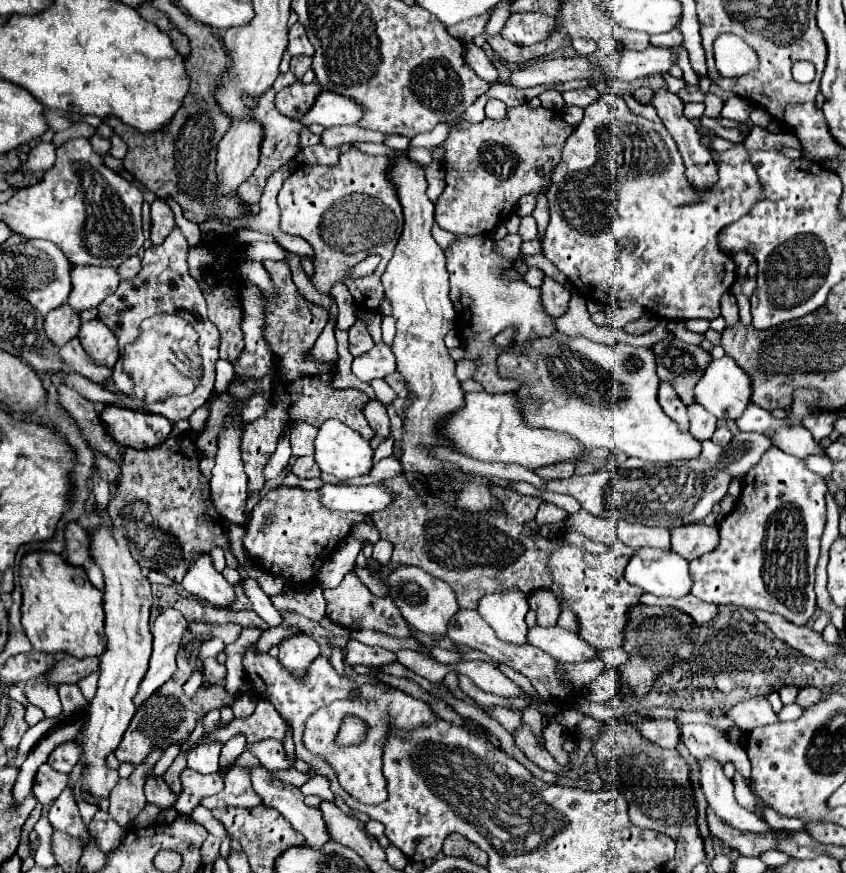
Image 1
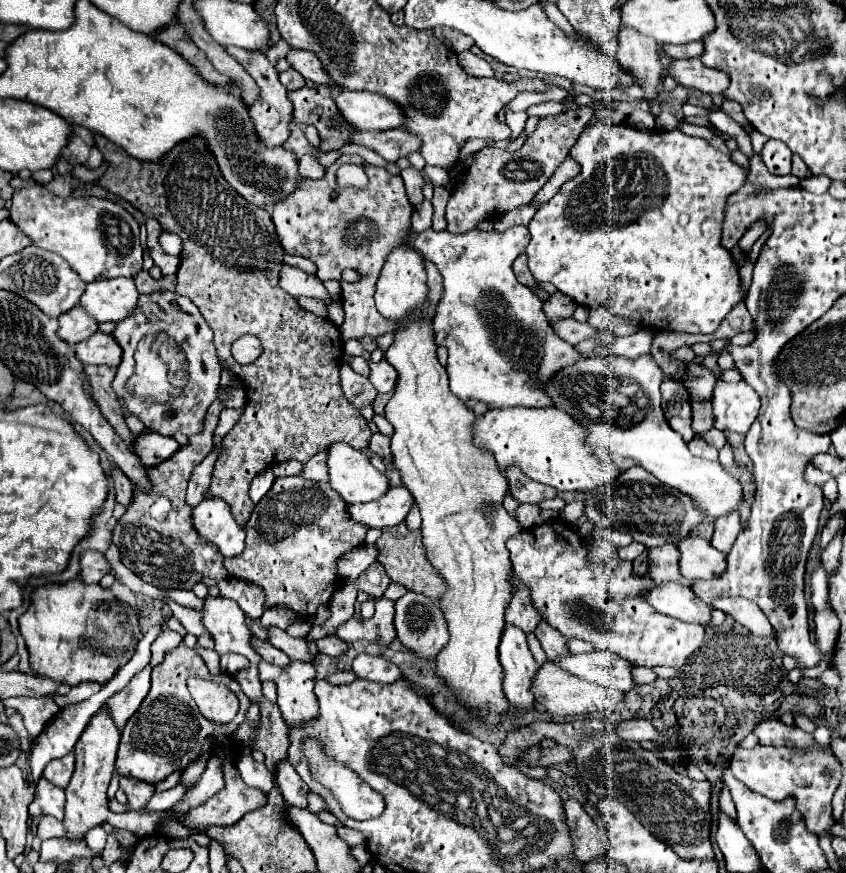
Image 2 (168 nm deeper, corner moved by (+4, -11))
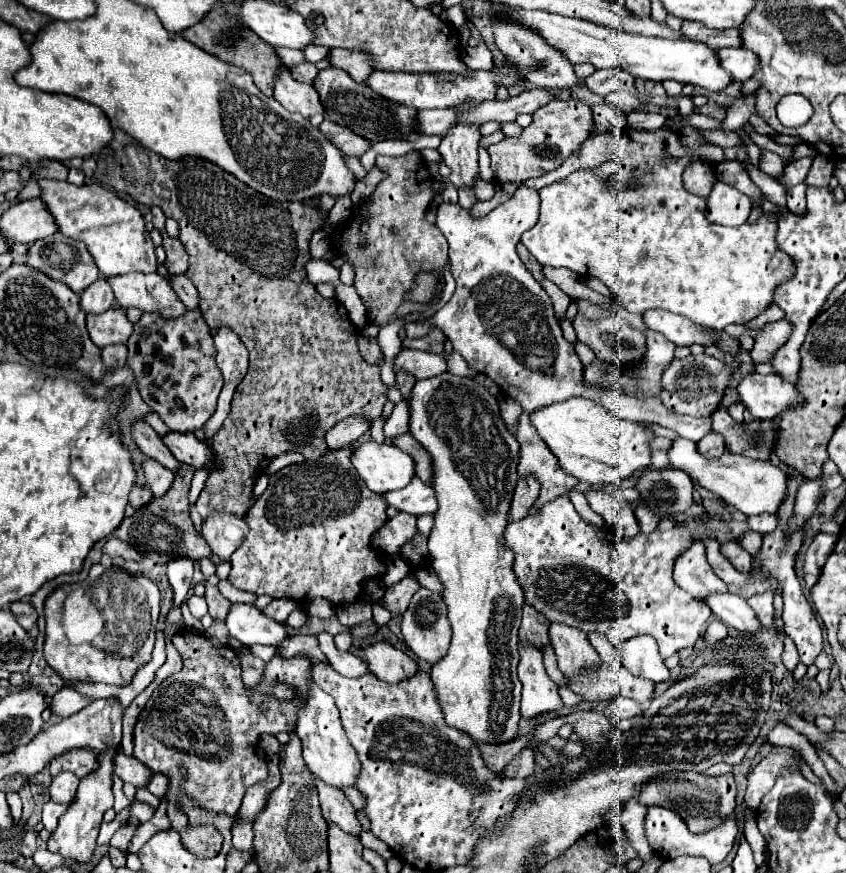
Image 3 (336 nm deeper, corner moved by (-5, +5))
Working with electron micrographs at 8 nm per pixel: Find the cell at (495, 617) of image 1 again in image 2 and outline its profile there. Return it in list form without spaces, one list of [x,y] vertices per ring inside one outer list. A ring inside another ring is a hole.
[[[506,624],[500,638],[500,664],[504,668],[504,694],[516,708],[532,708],[532,678],[538,664],[526,644],[526,634],[514,624]]]

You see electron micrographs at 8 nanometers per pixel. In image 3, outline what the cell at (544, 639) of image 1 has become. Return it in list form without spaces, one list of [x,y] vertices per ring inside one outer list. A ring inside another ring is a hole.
[[[635,636],[633,640],[627,640],[623,652],[625,668],[641,678],[647,678],[651,682],[665,682],[669,680],[669,668],[665,666],[663,658],[659,656],[655,638],[651,636]]]

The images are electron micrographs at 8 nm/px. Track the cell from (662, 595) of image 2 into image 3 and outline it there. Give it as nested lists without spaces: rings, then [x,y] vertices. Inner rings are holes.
[[[727,592],[727,594],[713,594],[713,596],[705,598],[703,602],[727,626],[731,626],[731,628],[735,628],[735,630],[739,630],[739,632],[743,632],[747,636],[759,634],[761,622],[757,618],[755,610],[747,604],[745,598]]]

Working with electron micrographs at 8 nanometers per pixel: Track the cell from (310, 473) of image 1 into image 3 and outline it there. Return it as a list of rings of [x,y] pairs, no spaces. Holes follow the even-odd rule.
[[[349,416],[341,420],[331,432],[327,432],[327,446],[329,450],[343,448],[359,440],[365,432],[369,432],[369,428],[371,428],[371,420],[367,420],[365,416]]]

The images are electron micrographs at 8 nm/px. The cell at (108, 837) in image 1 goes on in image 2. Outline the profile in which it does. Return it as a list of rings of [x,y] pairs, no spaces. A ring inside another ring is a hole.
[[[102,826],[92,828],[92,830],[86,834],[84,840],[86,840],[86,844],[88,844],[90,850],[94,850],[96,854],[102,854],[102,850],[104,850],[104,846],[106,846],[106,832],[104,832]]]

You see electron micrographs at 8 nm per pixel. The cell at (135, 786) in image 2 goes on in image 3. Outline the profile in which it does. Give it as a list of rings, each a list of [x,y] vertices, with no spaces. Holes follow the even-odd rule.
[[[123,752],[115,754],[113,768],[115,776],[119,776],[123,782],[133,784],[135,788],[141,788],[151,778],[151,770],[145,768],[145,764],[139,764],[139,760],[135,760],[133,756],[125,756]]]

